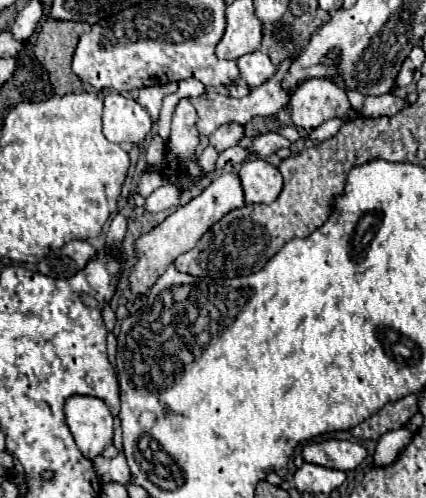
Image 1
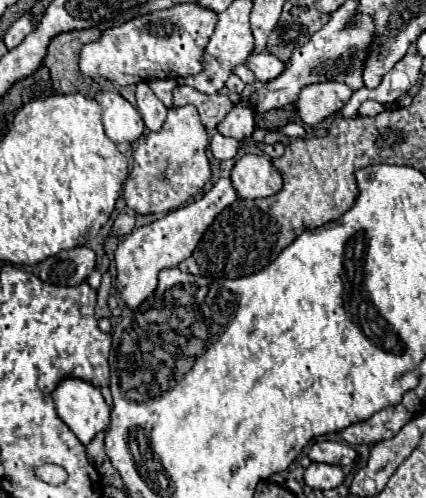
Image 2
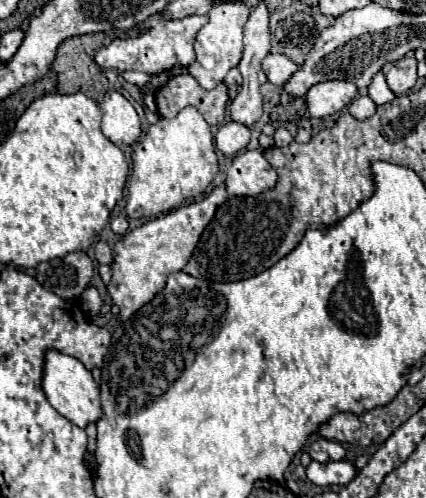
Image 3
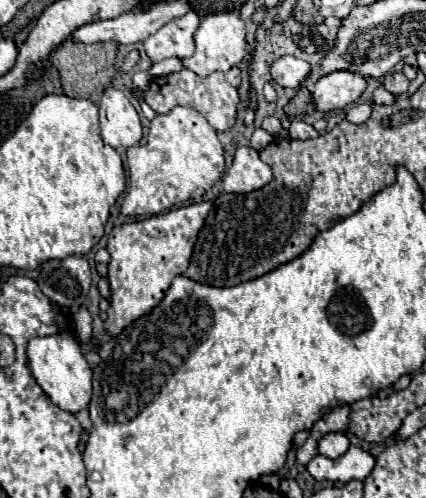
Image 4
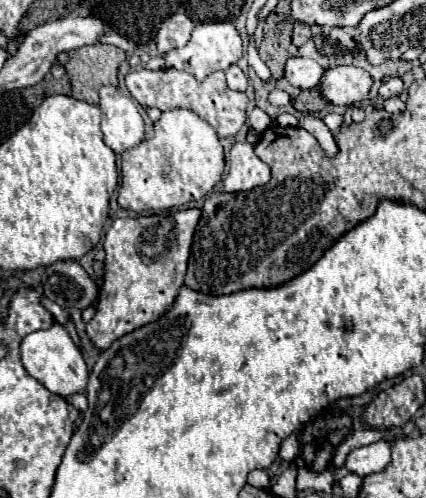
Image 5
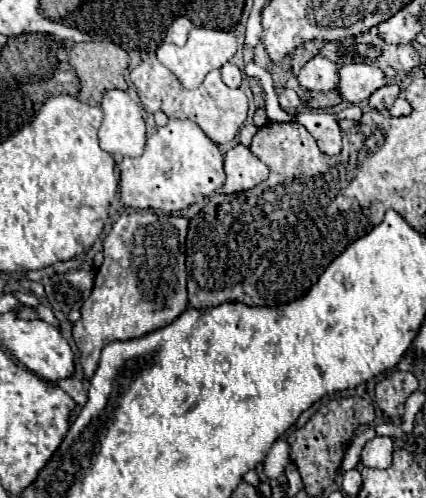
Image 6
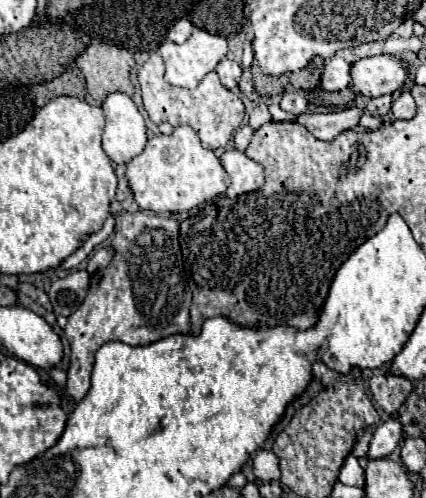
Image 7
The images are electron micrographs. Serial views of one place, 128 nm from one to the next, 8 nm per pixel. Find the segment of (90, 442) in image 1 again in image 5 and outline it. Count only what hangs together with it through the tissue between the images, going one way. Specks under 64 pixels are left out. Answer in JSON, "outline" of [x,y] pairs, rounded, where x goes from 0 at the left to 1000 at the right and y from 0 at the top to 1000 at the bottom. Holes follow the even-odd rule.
{"outline":[[[127,651],[113,663],[89,663],[66,671],[52,691],[52,731],[75,759],[85,759],[99,775],[108,775],[122,791],[146,799],[164,799],[169,791],[197,791],[207,775],[207,735],[192,719],[192,707],[169,687],[160,663],[141,651]]]}

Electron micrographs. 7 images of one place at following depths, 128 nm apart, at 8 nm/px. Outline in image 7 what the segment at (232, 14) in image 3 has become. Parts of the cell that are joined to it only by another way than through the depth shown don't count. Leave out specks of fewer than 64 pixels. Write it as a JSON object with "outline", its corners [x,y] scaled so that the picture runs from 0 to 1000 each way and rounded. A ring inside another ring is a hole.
{"outline":[[[460,56],[446,76],[432,84],[432,88],[408,88],[399,80],[390,80],[380,92],[376,92],[376,108],[385,116],[385,129],[390,129],[390,161],[404,169],[404,173],[423,173],[423,177],[460,177],[469,169],[469,161],[498,145],[512,124],[535,108],[535,84],[531,76],[512,72],[512,68],[488,68],[484,60],[469,60]]]}

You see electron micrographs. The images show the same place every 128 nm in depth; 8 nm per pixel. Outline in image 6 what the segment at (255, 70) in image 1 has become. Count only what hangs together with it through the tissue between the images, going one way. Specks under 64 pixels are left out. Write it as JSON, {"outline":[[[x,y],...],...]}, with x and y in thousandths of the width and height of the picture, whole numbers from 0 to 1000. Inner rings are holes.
{"outline":[[[737,112],[704,137],[695,161],[718,181],[784,181],[793,169],[789,145],[789,129],[779,129],[770,116]]]}

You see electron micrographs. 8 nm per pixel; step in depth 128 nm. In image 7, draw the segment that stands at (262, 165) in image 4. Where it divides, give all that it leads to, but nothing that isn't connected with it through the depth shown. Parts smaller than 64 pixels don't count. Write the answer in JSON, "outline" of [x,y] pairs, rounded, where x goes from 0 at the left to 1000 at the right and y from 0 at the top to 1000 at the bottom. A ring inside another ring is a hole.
{"outline":[[[531,301],[516,321],[526,341],[540,353],[540,373],[531,382],[531,394],[549,398],[559,390],[577,390],[577,386],[596,386],[615,378],[620,353],[624,353],[615,329],[587,321],[563,301]]]}

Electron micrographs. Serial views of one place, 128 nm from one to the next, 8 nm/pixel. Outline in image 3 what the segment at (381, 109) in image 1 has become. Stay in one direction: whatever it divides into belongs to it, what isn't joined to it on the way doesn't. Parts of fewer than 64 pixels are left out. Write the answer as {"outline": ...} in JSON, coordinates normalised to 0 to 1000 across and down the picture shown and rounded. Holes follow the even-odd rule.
{"outline":[[[840,193],[840,197],[826,201],[817,225],[826,233],[836,233],[840,241],[859,241],[859,237],[869,237],[883,225],[883,209],[864,193]]]}

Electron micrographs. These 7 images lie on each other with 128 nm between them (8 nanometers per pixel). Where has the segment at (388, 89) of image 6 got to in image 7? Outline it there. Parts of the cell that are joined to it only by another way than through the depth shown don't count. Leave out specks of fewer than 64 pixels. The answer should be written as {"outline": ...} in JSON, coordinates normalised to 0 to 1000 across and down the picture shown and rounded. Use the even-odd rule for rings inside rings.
{"outline":[[[901,189],[901,193],[887,193],[887,197],[873,197],[859,213],[859,221],[873,229],[873,233],[906,233],[915,229],[915,213],[920,213],[920,193],[915,189]]]}

